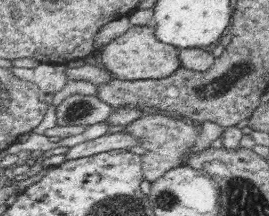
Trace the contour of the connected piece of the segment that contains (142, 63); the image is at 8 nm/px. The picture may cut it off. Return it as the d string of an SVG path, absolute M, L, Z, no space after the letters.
M131 26L99 50L101 69L121 81L157 80L171 76L180 68L179 50L165 44L154 33L154 27Z

